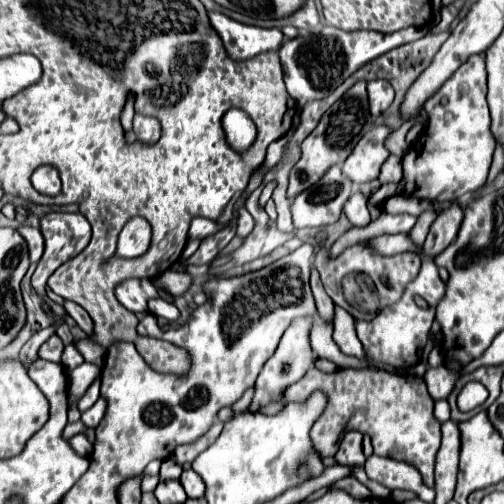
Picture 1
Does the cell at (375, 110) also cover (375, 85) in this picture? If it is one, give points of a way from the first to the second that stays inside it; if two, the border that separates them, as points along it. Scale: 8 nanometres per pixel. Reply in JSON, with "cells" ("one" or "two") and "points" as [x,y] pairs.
{"cells":"one","points":[[378,98]]}

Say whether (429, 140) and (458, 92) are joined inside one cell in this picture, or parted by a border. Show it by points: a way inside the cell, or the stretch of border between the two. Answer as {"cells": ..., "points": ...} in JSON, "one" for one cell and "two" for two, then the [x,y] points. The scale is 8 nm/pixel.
{"cells":"one","points":[[463,117],[456,106]]}

